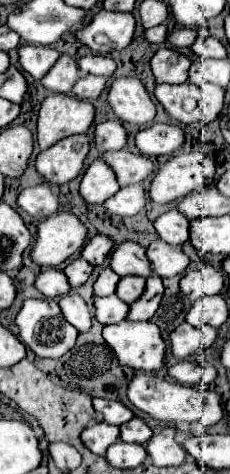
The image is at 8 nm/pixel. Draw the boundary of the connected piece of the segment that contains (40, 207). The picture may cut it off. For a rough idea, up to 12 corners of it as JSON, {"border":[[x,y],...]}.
{"border":[[49,183],[23,189],[17,205],[37,219],[59,209]]}

